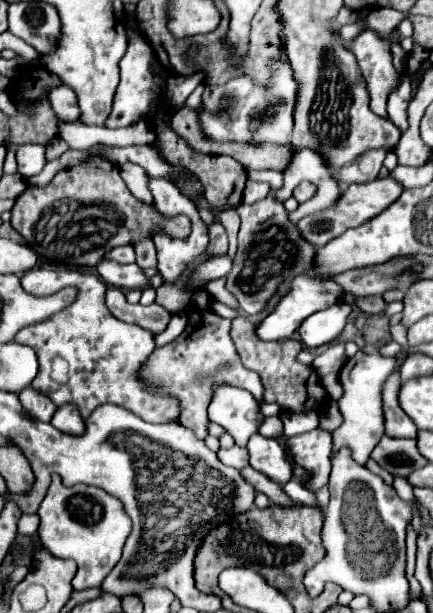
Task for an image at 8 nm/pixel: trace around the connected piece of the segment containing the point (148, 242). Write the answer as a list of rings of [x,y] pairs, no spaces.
[[[152,238],[140,240],[138,244],[134,244],[136,248],[136,264],[140,268],[156,268],[156,248]]]

